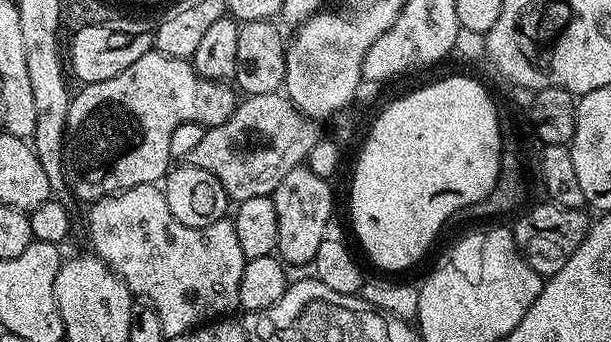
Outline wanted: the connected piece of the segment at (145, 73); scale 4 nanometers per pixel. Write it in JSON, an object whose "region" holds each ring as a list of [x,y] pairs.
{"region":[[[154,50],[141,54],[121,74],[105,78],[105,82],[82,85],[78,90],[67,111],[63,178],[72,194],[86,202],[133,186],[158,185],[173,160],[169,150],[173,130],[185,122],[197,122],[204,129],[217,126],[234,114],[237,103],[234,87],[222,80],[198,76],[190,59],[173,58]]]}

